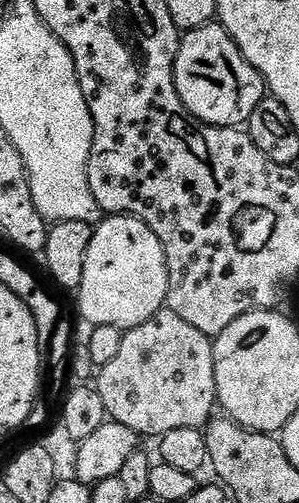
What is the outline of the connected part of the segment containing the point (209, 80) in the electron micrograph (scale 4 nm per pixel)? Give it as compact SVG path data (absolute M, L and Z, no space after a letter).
M215 21L186 32L180 38L175 58L175 84L185 109L202 123L214 127L242 128L253 117L253 109L257 109L268 94L263 75L249 65L231 34Z

